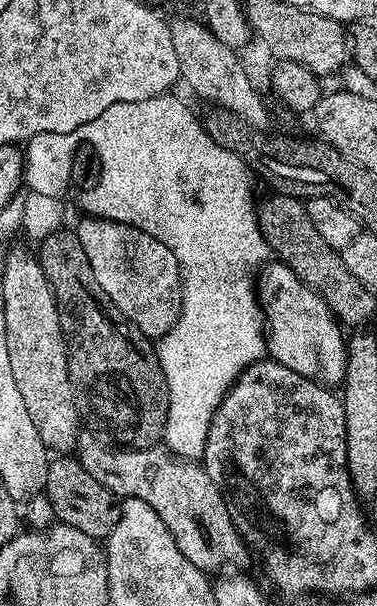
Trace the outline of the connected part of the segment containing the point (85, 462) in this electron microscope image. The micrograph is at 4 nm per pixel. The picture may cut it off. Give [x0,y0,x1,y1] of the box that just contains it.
[74,430,249,573]

